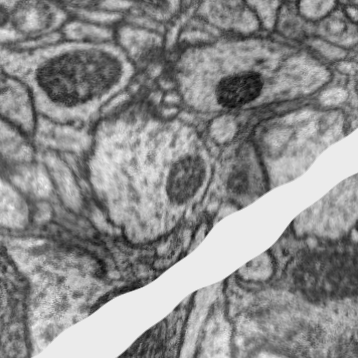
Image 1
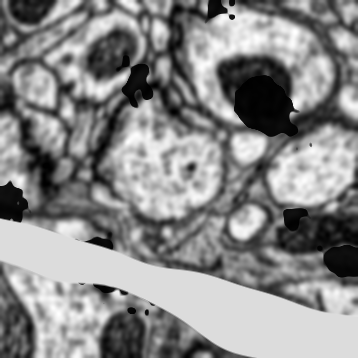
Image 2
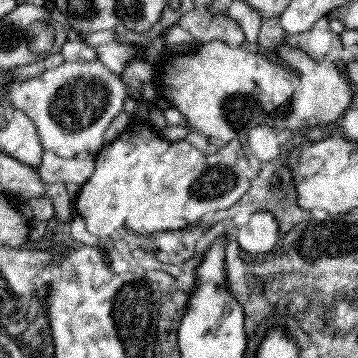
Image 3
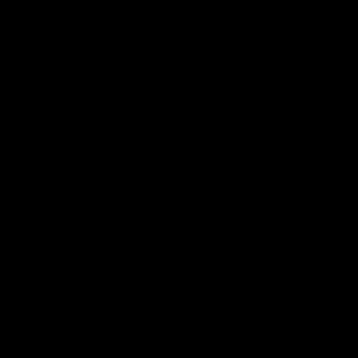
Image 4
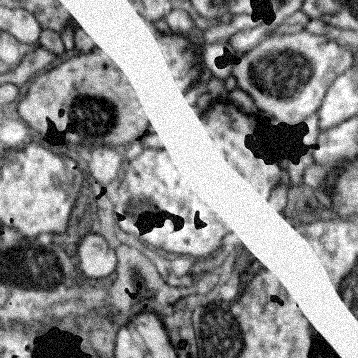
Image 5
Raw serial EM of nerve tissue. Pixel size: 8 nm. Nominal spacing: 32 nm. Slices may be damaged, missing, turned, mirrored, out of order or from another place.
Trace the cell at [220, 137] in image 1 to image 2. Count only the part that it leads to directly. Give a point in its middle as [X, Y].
[249, 148]

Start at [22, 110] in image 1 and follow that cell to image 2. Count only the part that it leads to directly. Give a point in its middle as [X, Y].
[31, 80]

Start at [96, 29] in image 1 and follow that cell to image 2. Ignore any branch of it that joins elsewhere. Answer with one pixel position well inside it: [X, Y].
[100, 4]

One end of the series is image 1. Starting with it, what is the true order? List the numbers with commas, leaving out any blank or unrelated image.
1, 3, 5, 2

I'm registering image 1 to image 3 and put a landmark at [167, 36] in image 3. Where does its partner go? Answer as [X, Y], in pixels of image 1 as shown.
[183, 23]

